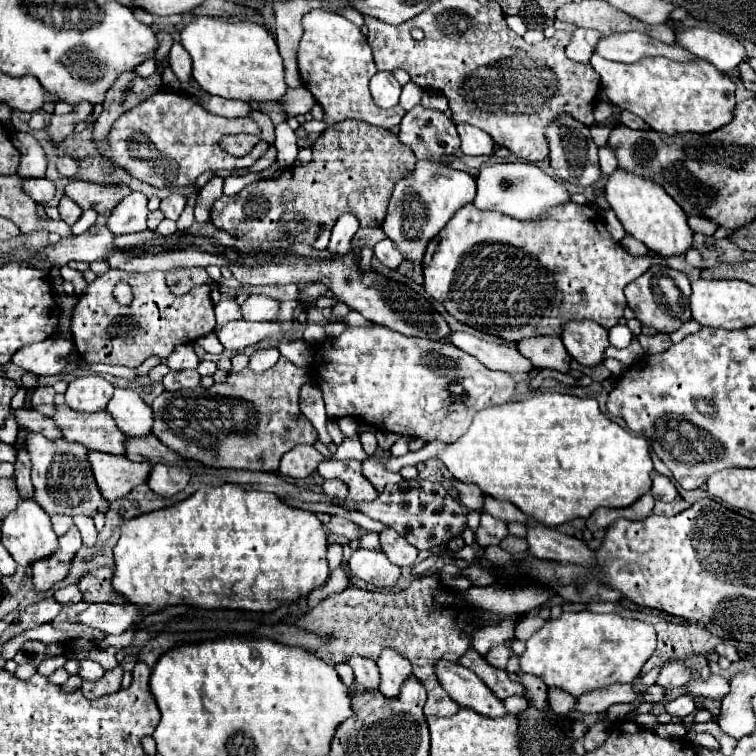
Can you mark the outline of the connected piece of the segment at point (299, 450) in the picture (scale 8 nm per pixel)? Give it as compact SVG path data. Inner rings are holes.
M311 444L295 446L287 454L283 454L279 472L291 478L307 478L311 472L317 470L321 460L323 460L323 454L319 454Z

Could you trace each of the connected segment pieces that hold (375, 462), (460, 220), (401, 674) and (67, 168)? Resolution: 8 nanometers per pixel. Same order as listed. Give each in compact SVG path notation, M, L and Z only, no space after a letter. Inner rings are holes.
M385 450L383 456L369 456L365 462L363 462L363 476L375 486L377 492L383 492L383 488L389 484L389 482L395 482L399 484L403 478L399 472L389 472L385 468L387 460L391 458L391 452Z
M569 202L559 206L559 210L547 212L541 222L519 222L511 216L465 204L427 244L423 256L423 288L459 322L503 340L517 342L527 336L559 336L561 326L569 320L589 318L603 328L613 328L627 306L623 288L653 264L667 266L661 256L631 256L623 250L623 246L607 232L603 216L591 206Z
M387 648L381 652L377 666L381 672L379 690L387 694L387 698L395 698L399 694L401 682L411 674L411 662L407 662L407 658L397 654L395 650Z
M59 158L59 160L57 160L57 168L59 168L59 172L61 172L63 176L73 178L73 176L77 174L77 170L79 170L79 162L73 160L73 158Z

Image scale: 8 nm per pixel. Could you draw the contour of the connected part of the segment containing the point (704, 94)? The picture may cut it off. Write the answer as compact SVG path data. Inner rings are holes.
M593 54L591 66L601 76L607 98L621 110L629 110L643 118L657 132L707 134L729 124L733 118L735 82L707 60L695 58L691 62L675 62L659 56L641 58L635 64L621 64Z

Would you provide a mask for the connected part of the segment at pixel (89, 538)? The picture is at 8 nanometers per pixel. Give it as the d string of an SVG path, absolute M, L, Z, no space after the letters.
M73 516L75 520L75 526L79 528L81 532L81 538L83 542L95 542L95 536L97 536L97 530L95 530L95 524L89 516Z

